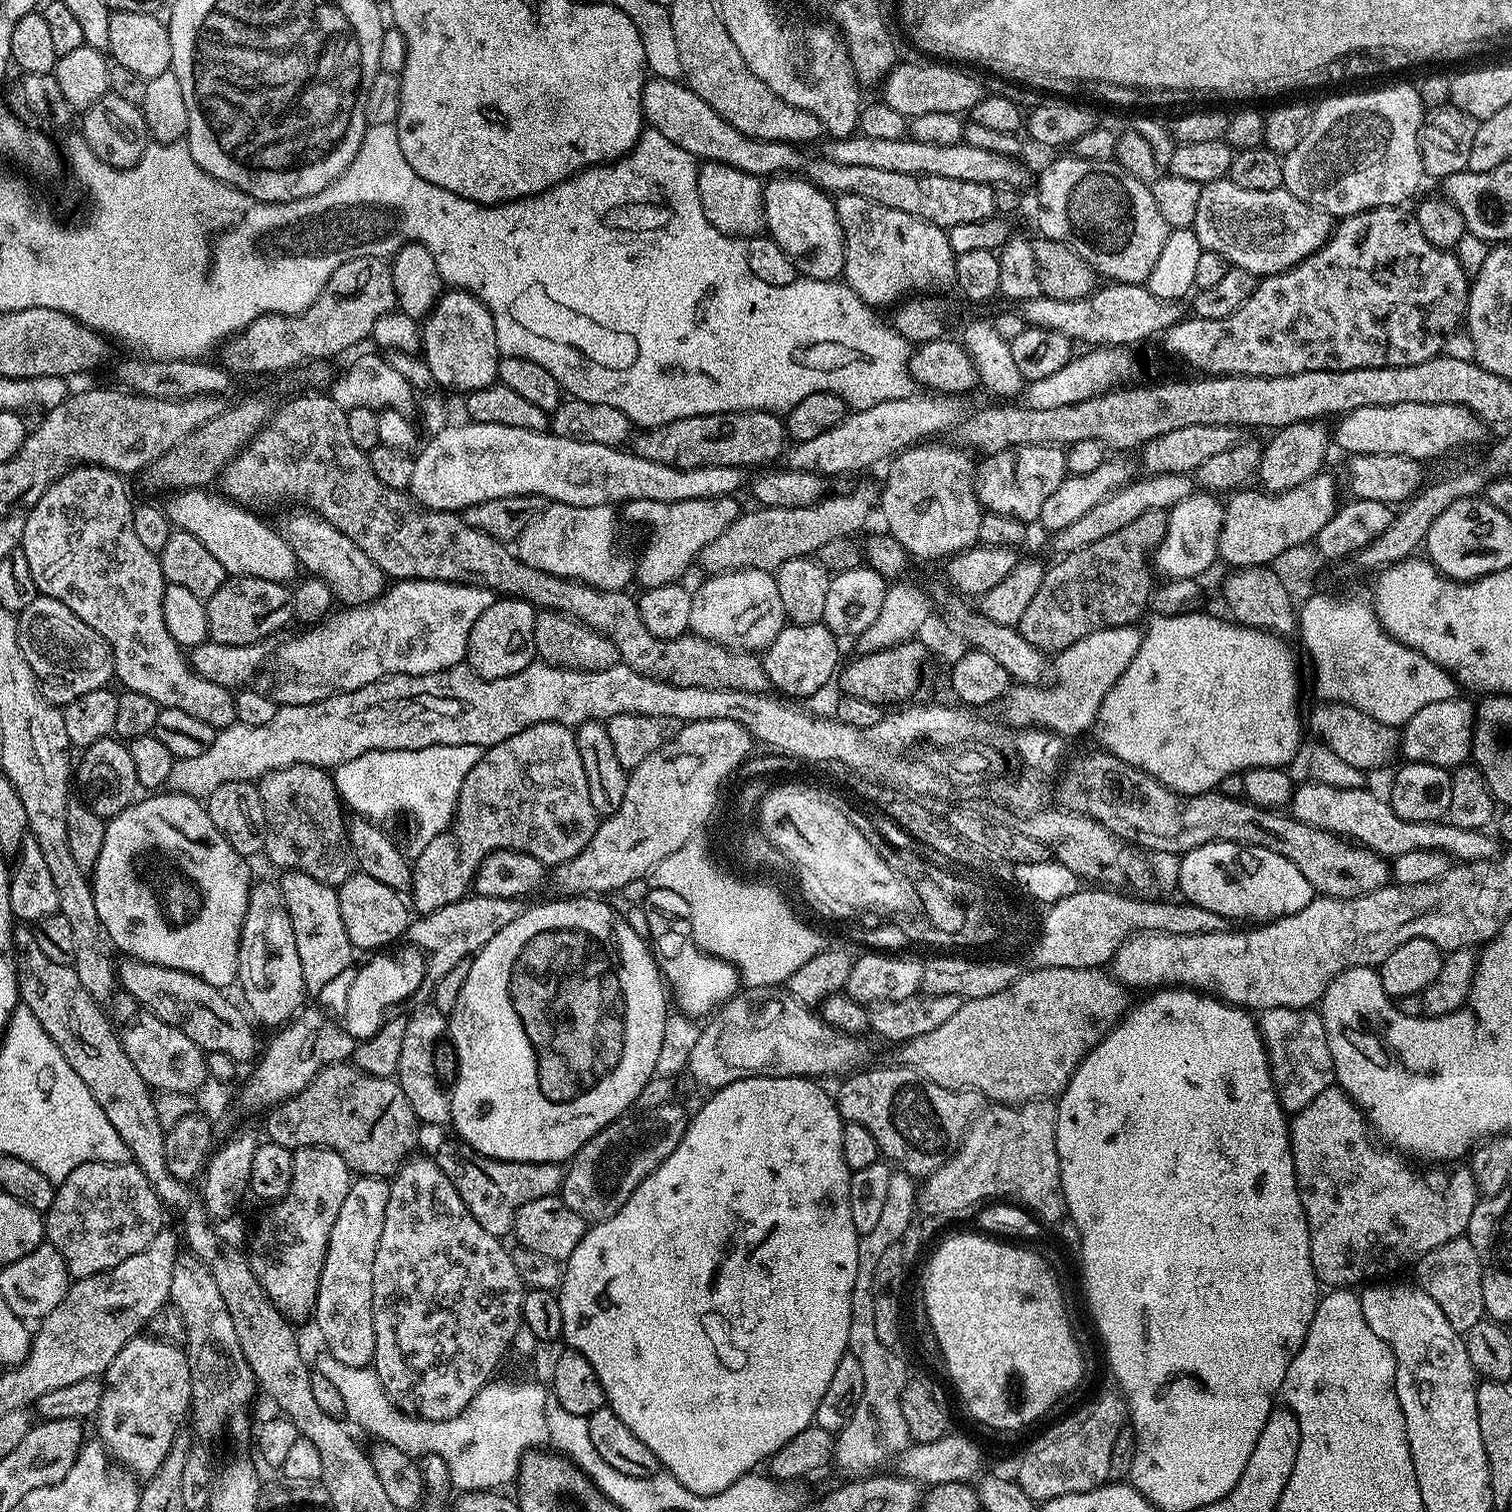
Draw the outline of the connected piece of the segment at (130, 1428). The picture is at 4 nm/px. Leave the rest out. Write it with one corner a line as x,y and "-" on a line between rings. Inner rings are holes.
141,1334
130,1338
130,1342
126,1342
118,1354
114,1354
114,1362
110,1362
102,1379
102,1402
94,1417
96,1428
100,1431
100,1443
108,1449
109,1457
127,1471
140,1478
152,1476
158,1466
162,1466
162,1458
170,1454
174,1438
182,1431
183,1424
180,1423
183,1420
185,1423
192,1406
192,1375
187,1351
181,1345
168,1344
151,1334

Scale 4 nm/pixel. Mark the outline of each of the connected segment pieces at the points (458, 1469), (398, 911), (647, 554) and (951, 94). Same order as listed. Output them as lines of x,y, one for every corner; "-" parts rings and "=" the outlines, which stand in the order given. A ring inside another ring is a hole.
324,1350
314,1368
330,1378
338,1394
342,1394
344,1416
349,1421
373,1432
377,1441
398,1446
410,1457
438,1454
450,1466
453,1489
461,1493
500,1490
503,1484
511,1485
520,1470
520,1459
529,1450
548,1444
546,1398
550,1392
532,1380
512,1380
507,1384
501,1378
493,1379
474,1394
462,1414
449,1420
423,1420
396,1407
371,1367
346,1366
=
353,871
352,876
346,878
346,882
342,882
338,886
338,906
342,910
342,926
346,926
346,934
350,938
353,949
374,948
370,950
384,950
388,948
387,944
394,943
399,936
403,937
408,931
410,908
405,897
390,886
382,886
382,882
370,878
365,872
=
719,496
718,498
710,498
709,500
687,500
686,502
650,502
649,500
630,500
623,505
622,516
628,520
633,520
636,524
645,524
648,527
648,545
644,548
644,553
640,556
640,561
634,564
634,580
641,589
653,588
654,586
666,586
683,581
685,578
684,571
691,564
697,563
700,552
706,546
710,546
710,542
714,542
714,538
718,538
718,534
722,534
724,530
732,522
742,515
742,508
735,504
732,496
=
948,62
924,63
928,64
897,63
892,71
884,77
882,81
882,89
884,88
882,100
885,104
893,107
898,114
907,118
921,116
922,114
968,114
971,113
972,107
985,96
986,88
983,88
983,86
968,73
971,71
965,70
960,66
953,66

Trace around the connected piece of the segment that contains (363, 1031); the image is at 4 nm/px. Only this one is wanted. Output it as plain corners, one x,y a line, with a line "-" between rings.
414,946
396,956
380,952
372,957
363,967
357,969
356,979
348,990
346,1012
342,1017
342,1028
356,1042
373,1037
384,1022
384,1014
388,1006
409,1001
422,978
427,975
427,961
423,953

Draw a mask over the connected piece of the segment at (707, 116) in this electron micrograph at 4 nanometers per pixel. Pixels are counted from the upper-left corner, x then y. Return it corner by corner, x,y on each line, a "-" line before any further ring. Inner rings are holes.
659,78
660,80
645,79
642,90
642,110
647,127
654,129
662,138
670,138
674,146
682,146
697,161
713,160
722,162
726,166
734,166
734,170
742,170
751,176
761,178
771,178
781,174
803,173
807,179
811,180
817,188
829,194
858,194
858,198
870,198
870,202
878,202
882,206
890,206
890,210
906,210
906,214
914,214
923,220
929,220
939,228
945,230
960,223
978,223
988,220
994,216
996,207
994,206
994,191
989,185
978,182
955,181
954,178
944,178
938,176
916,175
914,173
894,173
889,170
878,170
867,166
848,166
839,162
824,159
820,154
816,154
813,160
808,160
804,164
804,156
799,147
787,144
786,142
774,142
773,140
755,140
753,136
742,134
730,122
726,122
720,117
711,106
687,84
676,78

